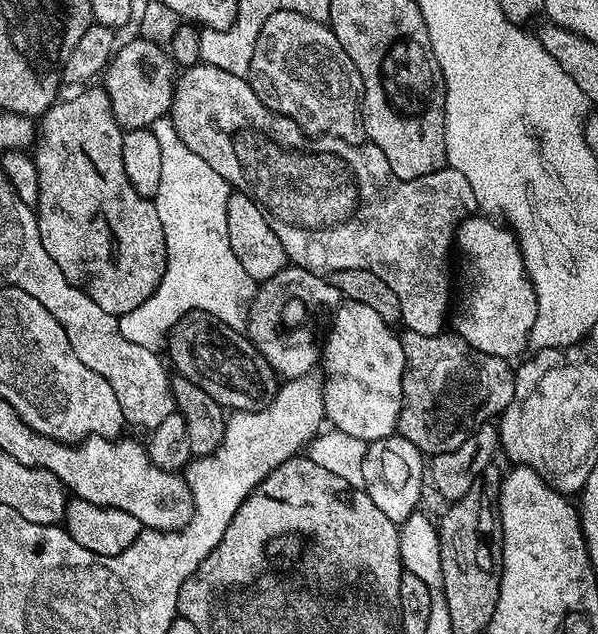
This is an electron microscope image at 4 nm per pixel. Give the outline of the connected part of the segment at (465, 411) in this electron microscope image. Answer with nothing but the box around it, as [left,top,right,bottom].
[396,329,517,456]

